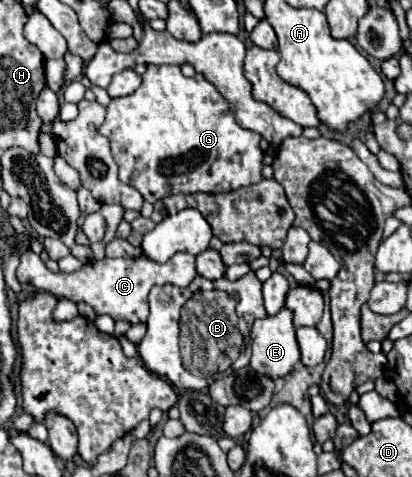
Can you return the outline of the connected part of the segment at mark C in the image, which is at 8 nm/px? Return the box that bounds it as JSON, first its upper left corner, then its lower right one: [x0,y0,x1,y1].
[16,250,196,324]

